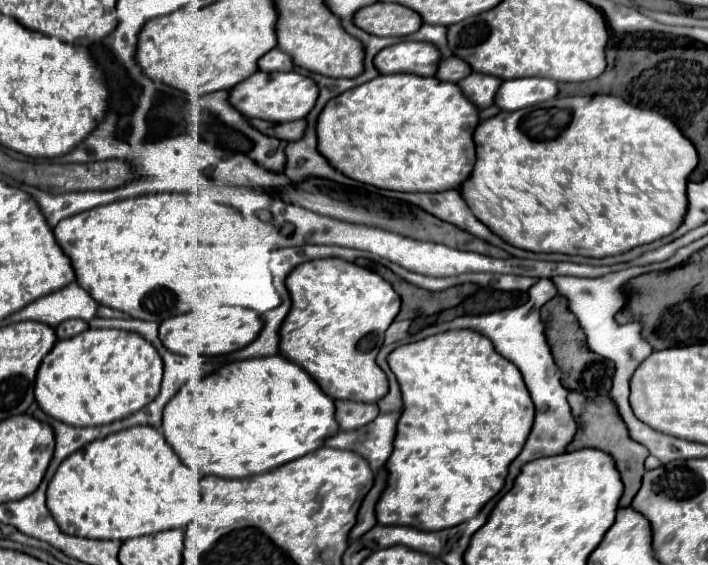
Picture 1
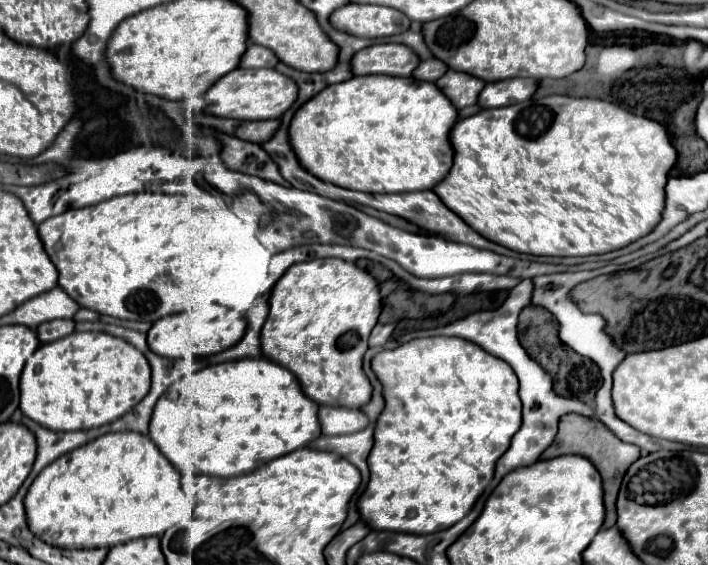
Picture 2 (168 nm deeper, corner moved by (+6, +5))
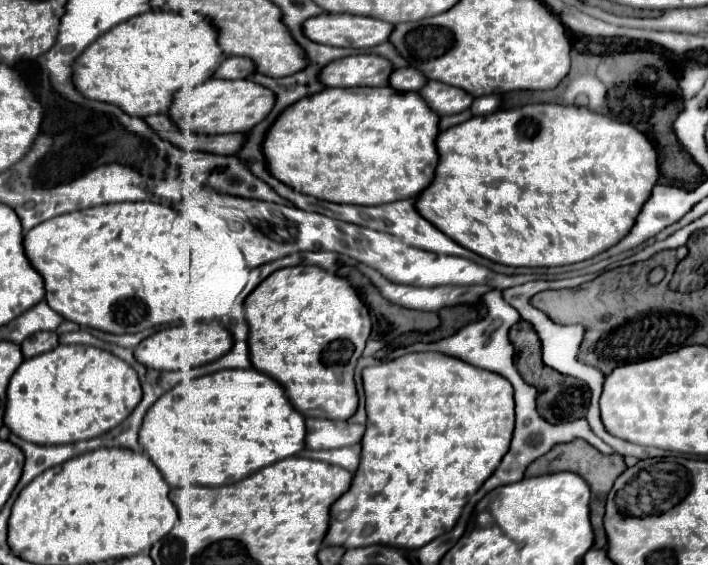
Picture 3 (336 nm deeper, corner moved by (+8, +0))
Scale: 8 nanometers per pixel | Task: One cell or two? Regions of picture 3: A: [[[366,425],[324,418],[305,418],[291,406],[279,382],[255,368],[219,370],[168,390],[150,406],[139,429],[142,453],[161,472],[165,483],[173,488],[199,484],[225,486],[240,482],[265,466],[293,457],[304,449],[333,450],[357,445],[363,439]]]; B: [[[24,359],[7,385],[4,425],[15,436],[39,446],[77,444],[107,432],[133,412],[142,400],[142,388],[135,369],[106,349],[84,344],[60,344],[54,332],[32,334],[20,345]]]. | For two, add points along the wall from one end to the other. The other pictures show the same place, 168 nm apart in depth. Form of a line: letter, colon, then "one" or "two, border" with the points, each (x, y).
A: two, border (305, 418), (304, 445), (306, 448)
B: two, border (58, 345), (49, 351), (24, 359)

